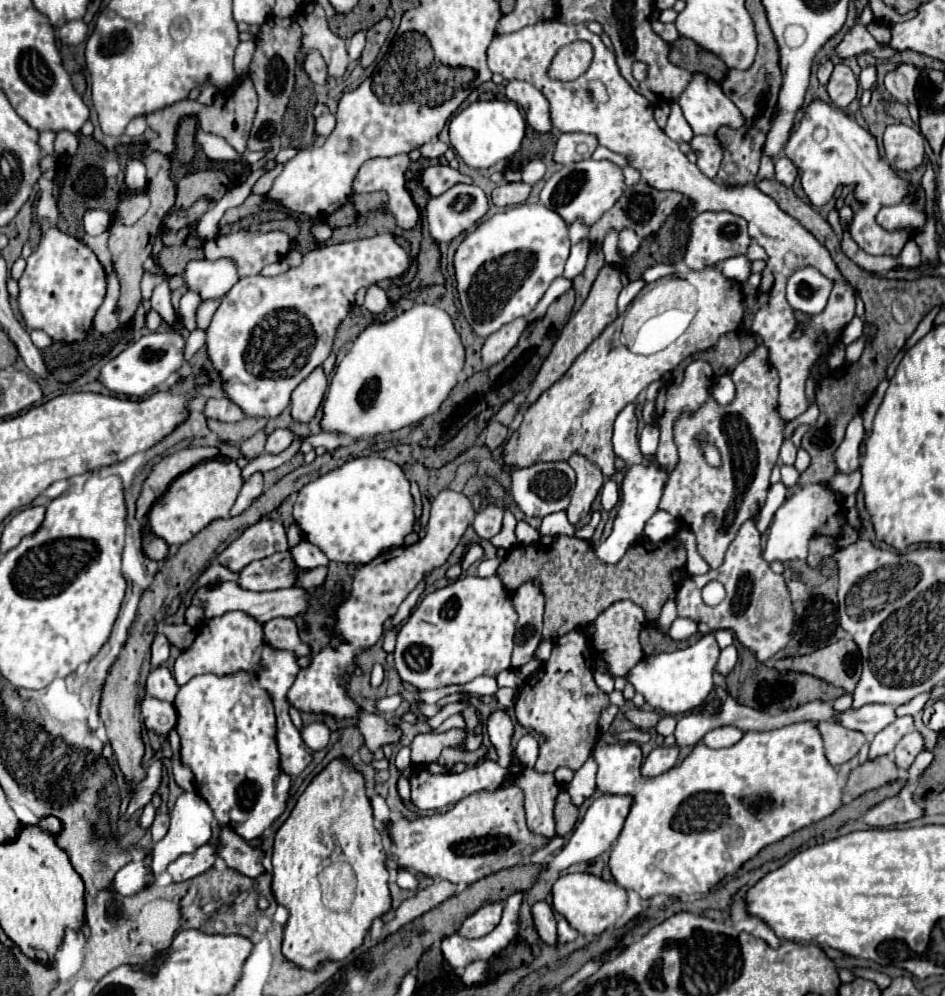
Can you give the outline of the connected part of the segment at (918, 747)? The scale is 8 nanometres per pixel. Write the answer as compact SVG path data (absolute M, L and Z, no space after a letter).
M909 732L907 736L903 736L899 740L899 744L895 746L895 752L893 752L893 760L895 760L897 768L907 770L913 764L915 756L923 750L923 744L925 742L923 742L919 732Z

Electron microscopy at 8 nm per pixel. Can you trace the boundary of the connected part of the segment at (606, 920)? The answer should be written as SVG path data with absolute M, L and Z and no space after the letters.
M565 874L553 886L553 908L563 914L575 930L593 936L605 932L623 916L627 910L627 890L593 874Z

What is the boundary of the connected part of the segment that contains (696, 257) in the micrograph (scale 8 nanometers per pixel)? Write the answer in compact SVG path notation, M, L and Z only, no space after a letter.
M701 212L691 220L689 228L691 228L691 234L689 234L683 262L691 270L703 270L711 264L723 262L725 258L745 254L749 248L749 242L751 242L751 238L747 234L747 222L731 212Z

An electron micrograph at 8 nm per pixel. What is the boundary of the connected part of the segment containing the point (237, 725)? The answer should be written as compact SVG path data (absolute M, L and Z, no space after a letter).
M247 672L227 676L193 676L175 696L177 732L181 738L181 762L195 774L195 788L211 806L219 824L227 824L243 840L259 838L265 828L285 810L291 778L279 768L279 750L275 742L275 712L267 690L263 690Z

